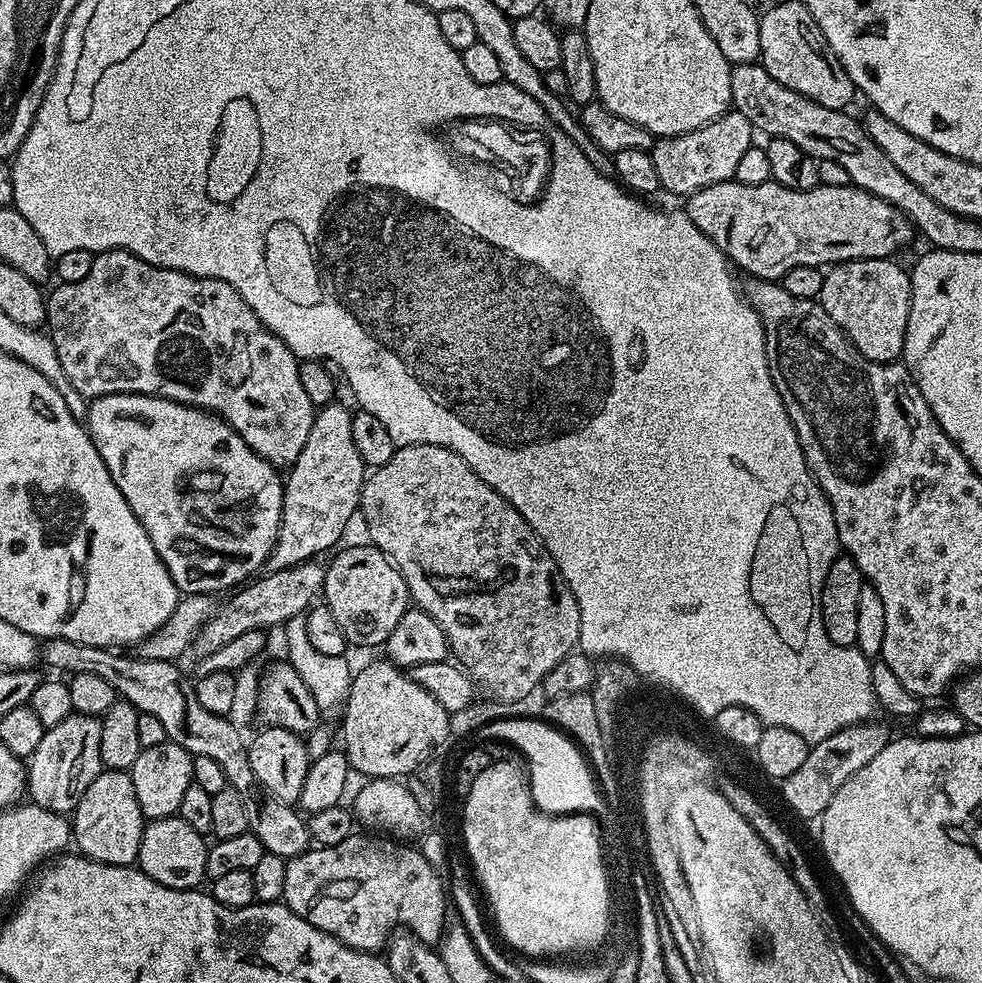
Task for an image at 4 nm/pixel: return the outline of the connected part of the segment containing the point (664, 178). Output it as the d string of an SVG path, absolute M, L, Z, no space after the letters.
M729 110L698 130L657 139L651 153L661 189L665 193L673 192L676 196L687 198L706 186L733 179L742 154L754 147L752 136L754 137L752 123L742 113Z

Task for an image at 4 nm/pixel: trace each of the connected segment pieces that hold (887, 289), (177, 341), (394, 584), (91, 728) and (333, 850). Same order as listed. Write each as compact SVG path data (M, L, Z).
M892 258L882 260L845 260L843 264L833 264L824 272L822 290L818 303L824 307L826 314L844 331L849 342L866 358L879 364L891 364L899 361L904 354L906 326L910 318L912 301L912 277L907 267L903 268Z
M115 248L109 252L97 252L94 255L94 266L90 266L90 274L82 278L82 282L70 282L69 284L57 283L53 292L47 293L48 318L46 321L47 335L52 337L52 345L58 354L58 362L62 362L62 370L66 370L66 378L78 394L85 398L109 396L110 394L126 394L137 392L147 396L161 396L167 400L173 400L179 404L185 404L187 408L198 408L211 415L220 417L225 424L229 424L238 435L266 462L270 462L277 470L287 469L302 454L302 446L306 446L306 438L310 438L310 426L314 409L310 398L306 398L306 390L298 378L300 369L298 358L290 349L277 338L265 324L246 306L246 302L230 286L221 280L215 280L209 276L191 276L178 270L159 268L153 264L147 264L139 260L134 254L123 252Z
M363 543L356 544L353 548L341 547L335 553L337 556L332 561L327 561L322 600L327 604L330 614L334 614L338 626L342 626L342 634L348 639L349 645L372 648L375 644L376 647L383 645L384 641L390 638L390 630L394 630L394 626L398 626L398 621L402 619L402 614L408 612L410 597L402 574L392 565L391 560L371 543Z
M73 714L62 718L58 726L44 729L38 750L26 760L26 796L42 810L61 814L75 813L86 786L102 770L100 743L102 726L96 716Z
M353 834L334 846L312 846L307 852L301 853L300 856L293 856L289 859L286 863L286 886L284 887L282 897L283 903L288 906L289 912L298 914L298 918L310 922L310 926L314 926L318 930L322 930L326 934L338 938L347 948L356 948L360 952L379 953L387 945L390 939L390 933L396 930L391 930L391 928L396 928L399 924L404 927L401 929L407 930L422 942L435 945L443 937L446 927L446 919L444 920L444 900L446 904L445 881L443 879L440 881L440 876L436 873L437 869L424 857L423 851L419 847L411 848L410 845L404 844L408 842L401 842L396 838L384 839L388 840L379 840L376 836L359 836L359 834Z

